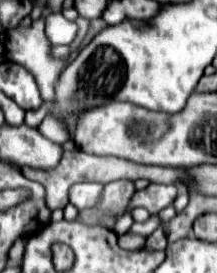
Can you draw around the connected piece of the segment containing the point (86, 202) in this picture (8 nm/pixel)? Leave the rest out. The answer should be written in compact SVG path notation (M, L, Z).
M77 183L69 189L69 201L81 211L81 209L91 209L101 201L101 183Z

